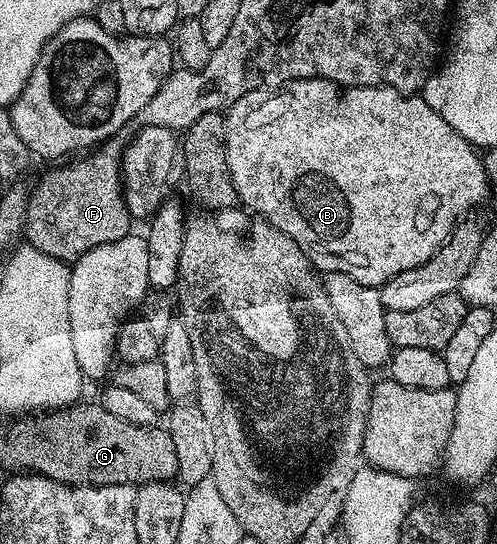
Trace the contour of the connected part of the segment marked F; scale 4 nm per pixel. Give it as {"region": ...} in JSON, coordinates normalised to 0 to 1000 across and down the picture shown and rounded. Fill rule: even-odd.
{"region":[[[221,257],[181,279],[173,296],[157,303],[123,300],[117,311],[99,311],[85,322],[50,371],[46,436],[56,449],[87,461],[87,469],[145,483],[207,447],[262,434],[264,401],[252,379],[252,349],[243,346],[247,267],[239,261]]]}

